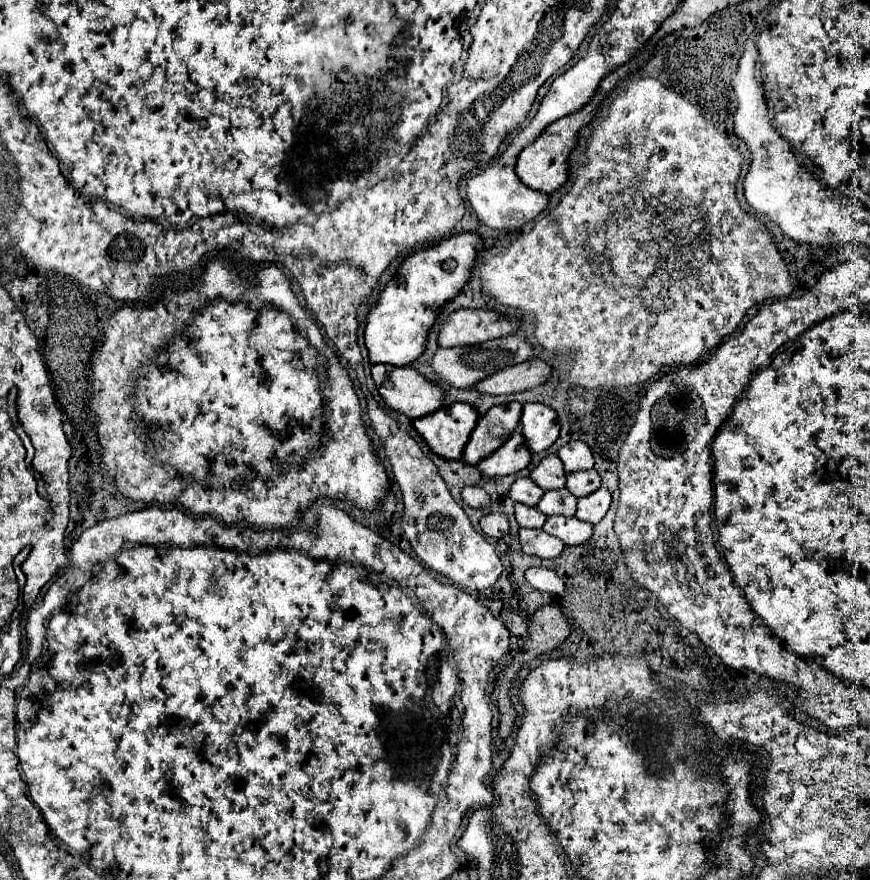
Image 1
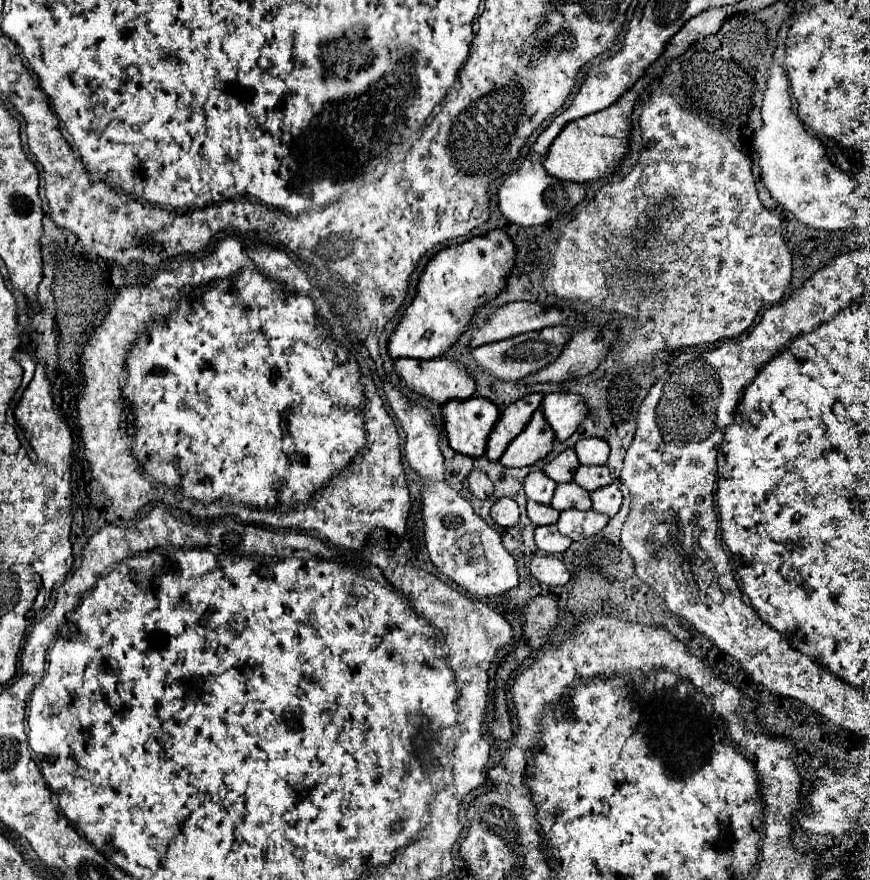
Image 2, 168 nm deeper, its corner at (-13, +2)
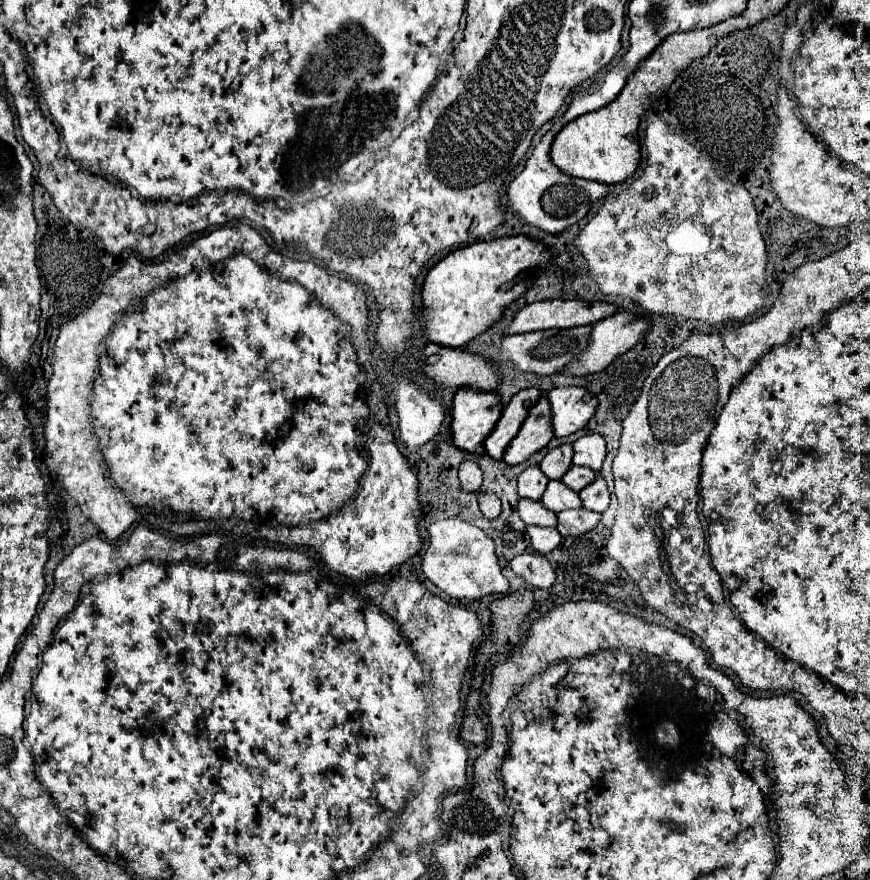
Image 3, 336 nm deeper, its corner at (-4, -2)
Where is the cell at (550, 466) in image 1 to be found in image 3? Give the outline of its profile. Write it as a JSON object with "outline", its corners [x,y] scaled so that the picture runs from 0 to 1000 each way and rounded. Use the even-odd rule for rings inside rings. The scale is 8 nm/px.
{"outline":[[[645,506],[645,508],[638,508],[636,513],[631,513],[624,524],[620,526],[622,535],[629,540],[629,544],[633,547],[643,547],[656,531],[656,517],[659,517],[659,510],[656,506]]]}

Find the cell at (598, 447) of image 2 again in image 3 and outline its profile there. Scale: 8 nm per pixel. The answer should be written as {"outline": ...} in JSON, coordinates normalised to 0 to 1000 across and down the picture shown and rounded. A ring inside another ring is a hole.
{"outline":[[[672,494],[659,503],[659,528],[670,528],[682,535],[691,535],[695,515],[695,501],[691,494]]]}

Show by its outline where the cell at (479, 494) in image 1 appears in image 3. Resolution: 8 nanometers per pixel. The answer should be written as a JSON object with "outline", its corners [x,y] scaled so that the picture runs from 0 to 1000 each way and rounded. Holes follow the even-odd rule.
{"outline":[[[532,524],[530,531],[528,531],[528,547],[530,547],[530,553],[532,558],[544,558],[548,560],[553,556],[553,549],[555,549],[555,540],[551,535],[551,531],[541,524]]]}

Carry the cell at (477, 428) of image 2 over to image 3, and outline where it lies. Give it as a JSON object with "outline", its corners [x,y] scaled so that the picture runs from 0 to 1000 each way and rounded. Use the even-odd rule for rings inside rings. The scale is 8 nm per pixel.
{"outline":[[[528,442],[521,451],[518,494],[523,508],[537,515],[555,515],[555,501],[576,474],[574,449]]]}

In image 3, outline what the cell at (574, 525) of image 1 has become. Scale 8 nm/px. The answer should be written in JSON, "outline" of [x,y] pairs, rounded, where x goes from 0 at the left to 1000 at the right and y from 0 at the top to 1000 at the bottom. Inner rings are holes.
{"outline":[[[670,576],[668,578],[645,581],[640,588],[643,588],[640,603],[645,606],[645,610],[663,610],[663,608],[670,608],[670,606],[684,601],[684,597],[691,592],[691,583],[675,581]]]}

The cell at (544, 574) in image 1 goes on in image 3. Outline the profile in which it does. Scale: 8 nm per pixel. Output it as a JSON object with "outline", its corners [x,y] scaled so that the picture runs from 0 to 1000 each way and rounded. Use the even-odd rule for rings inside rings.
{"outline":[[[603,628],[587,638],[587,647],[603,658],[608,665],[629,669],[638,663],[638,649],[631,642],[631,638],[620,628]]]}

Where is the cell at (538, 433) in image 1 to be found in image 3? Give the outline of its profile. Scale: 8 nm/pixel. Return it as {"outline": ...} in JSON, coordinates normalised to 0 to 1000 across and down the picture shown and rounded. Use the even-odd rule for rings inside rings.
{"outline":[[[670,440],[633,442],[629,447],[629,453],[633,460],[633,483],[638,497],[649,497],[670,488],[686,463],[684,449]]]}

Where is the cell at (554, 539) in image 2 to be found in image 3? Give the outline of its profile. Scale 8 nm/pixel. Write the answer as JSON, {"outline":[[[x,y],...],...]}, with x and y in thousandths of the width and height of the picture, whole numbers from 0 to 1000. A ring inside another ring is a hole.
{"outline":[[[606,599],[606,606],[610,610],[610,619],[617,628],[626,631],[636,626],[645,617],[645,608],[638,599]]]}

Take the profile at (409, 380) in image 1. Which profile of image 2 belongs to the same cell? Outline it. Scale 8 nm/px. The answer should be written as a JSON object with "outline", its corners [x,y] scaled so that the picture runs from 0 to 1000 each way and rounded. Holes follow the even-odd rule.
{"outline":[[[455,408],[455,424],[467,433],[478,447],[494,451],[503,458],[515,458],[520,453],[538,453],[547,447],[547,431],[536,422],[536,417],[522,408]]]}

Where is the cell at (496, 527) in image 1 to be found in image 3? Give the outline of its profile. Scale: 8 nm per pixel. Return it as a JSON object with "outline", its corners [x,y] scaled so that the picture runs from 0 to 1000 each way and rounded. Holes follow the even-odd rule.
{"outline":[[[551,560],[551,576],[557,590],[571,590],[576,583],[576,569],[564,560]]]}

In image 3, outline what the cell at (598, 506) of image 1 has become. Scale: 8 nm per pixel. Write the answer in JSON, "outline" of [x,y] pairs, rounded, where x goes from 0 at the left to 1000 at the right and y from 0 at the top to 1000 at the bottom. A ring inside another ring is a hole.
{"outline":[[[691,540],[677,553],[672,553],[666,560],[666,565],[670,569],[670,576],[677,578],[677,581],[693,583],[700,576],[700,558],[698,558],[698,551],[695,551]]]}

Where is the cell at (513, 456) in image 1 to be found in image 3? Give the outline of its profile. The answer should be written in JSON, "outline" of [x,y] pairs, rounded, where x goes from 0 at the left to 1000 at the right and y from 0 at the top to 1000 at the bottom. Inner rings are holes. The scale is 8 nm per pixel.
{"outline":[[[622,449],[622,453],[608,465],[608,472],[601,478],[594,497],[585,503],[578,517],[578,526],[590,531],[606,524],[613,515],[622,513],[633,497],[633,467],[629,463],[629,451]]]}

